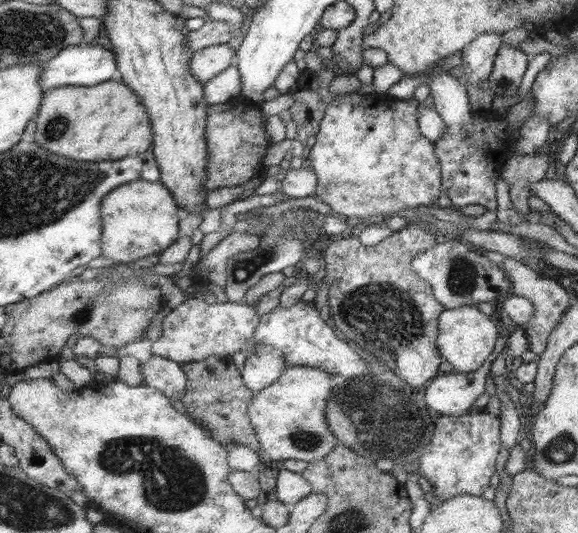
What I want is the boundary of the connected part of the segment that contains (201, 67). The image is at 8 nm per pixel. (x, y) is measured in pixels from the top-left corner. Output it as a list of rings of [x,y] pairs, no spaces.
[[[225,44],[195,51],[191,57],[191,74],[203,84],[209,82],[211,78],[215,78],[217,74],[221,74],[223,70],[233,65],[231,64],[233,51],[235,50],[231,46],[225,46]]]

